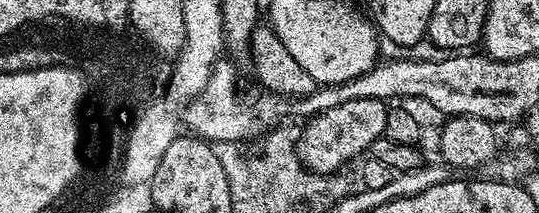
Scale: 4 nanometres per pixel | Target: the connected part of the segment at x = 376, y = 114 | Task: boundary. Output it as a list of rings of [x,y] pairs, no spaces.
[[[357,98],[310,117],[299,134],[299,156],[303,159],[303,165],[311,172],[331,176],[343,170],[339,168],[345,167],[350,160],[358,161],[373,142],[384,139],[388,111],[388,105],[382,100]]]

